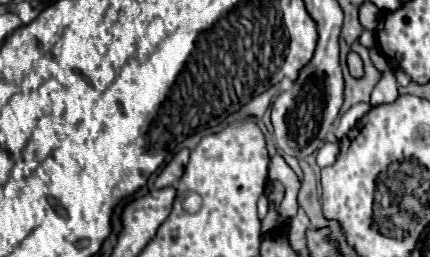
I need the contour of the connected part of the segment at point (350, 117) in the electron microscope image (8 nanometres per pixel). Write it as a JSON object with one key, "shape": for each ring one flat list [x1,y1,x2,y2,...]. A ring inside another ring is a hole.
{"shape":[[355,104,355,106,351,106,351,108,341,116,341,120,339,120,337,128,335,128,335,136,337,136,337,140,345,138,347,132,353,128,353,124,355,124,365,112,369,112,369,110,371,110,369,104]]}

